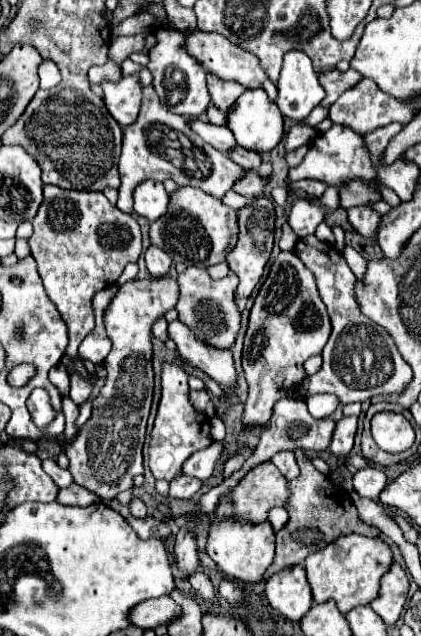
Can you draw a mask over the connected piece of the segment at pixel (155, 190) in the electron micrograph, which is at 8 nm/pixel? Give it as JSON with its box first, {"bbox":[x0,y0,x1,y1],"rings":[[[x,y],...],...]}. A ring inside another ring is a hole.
{"bbox":[134,180,170,222],"rings":[[[154,180],[142,182],[142,186],[134,190],[134,212],[148,218],[150,222],[166,214],[168,202],[170,202],[170,196],[164,190],[162,182],[154,182]]]}

